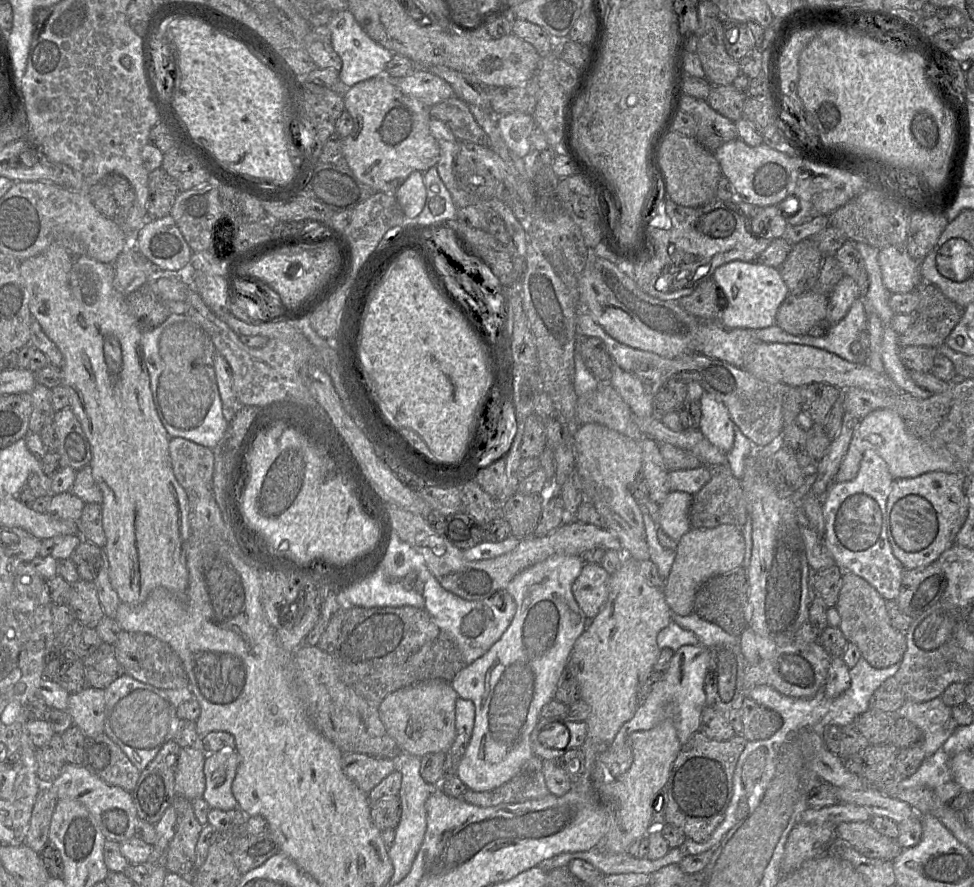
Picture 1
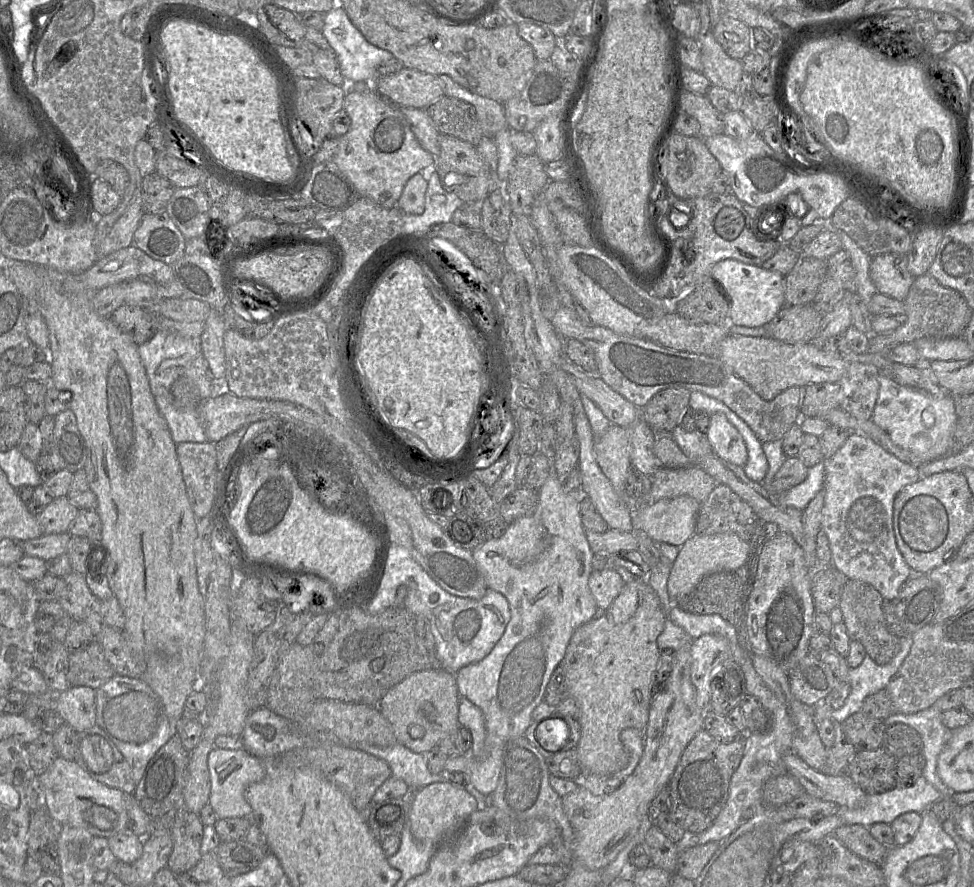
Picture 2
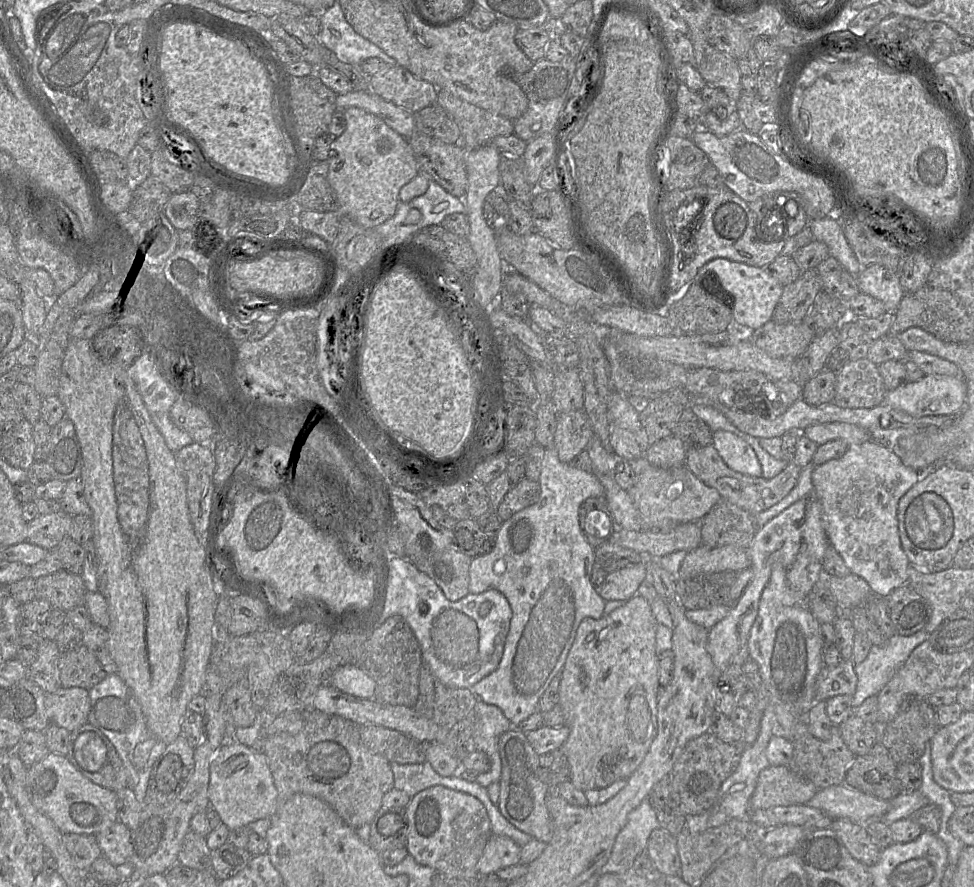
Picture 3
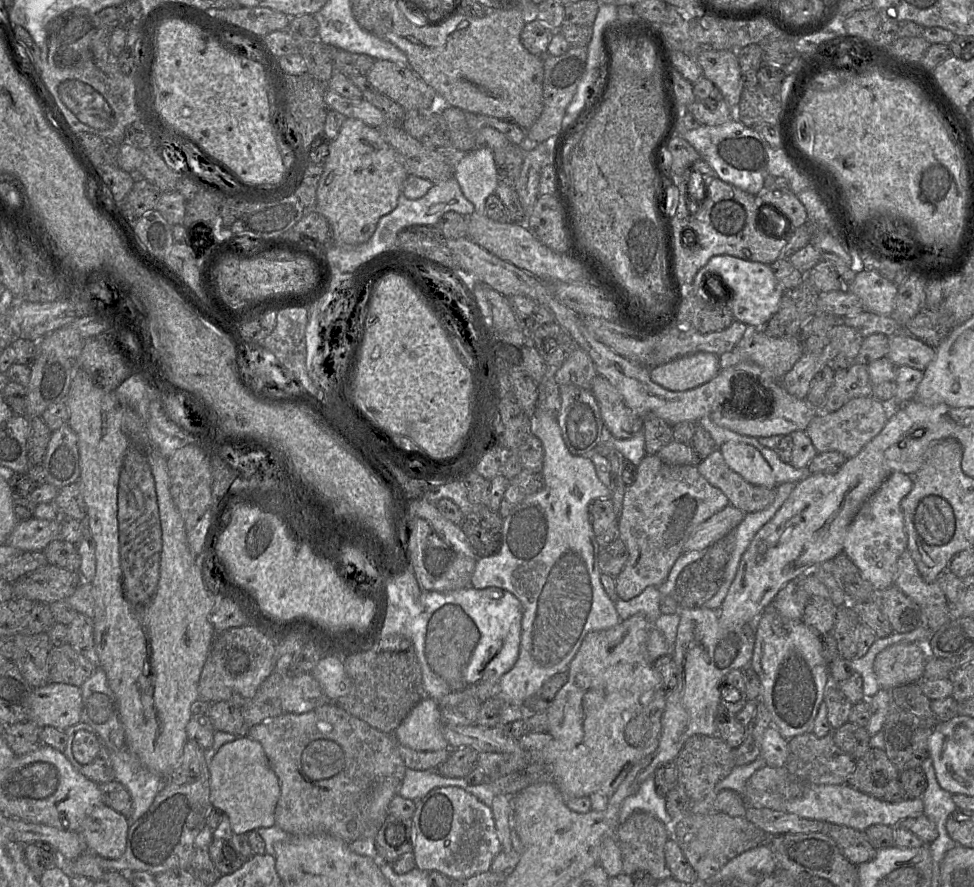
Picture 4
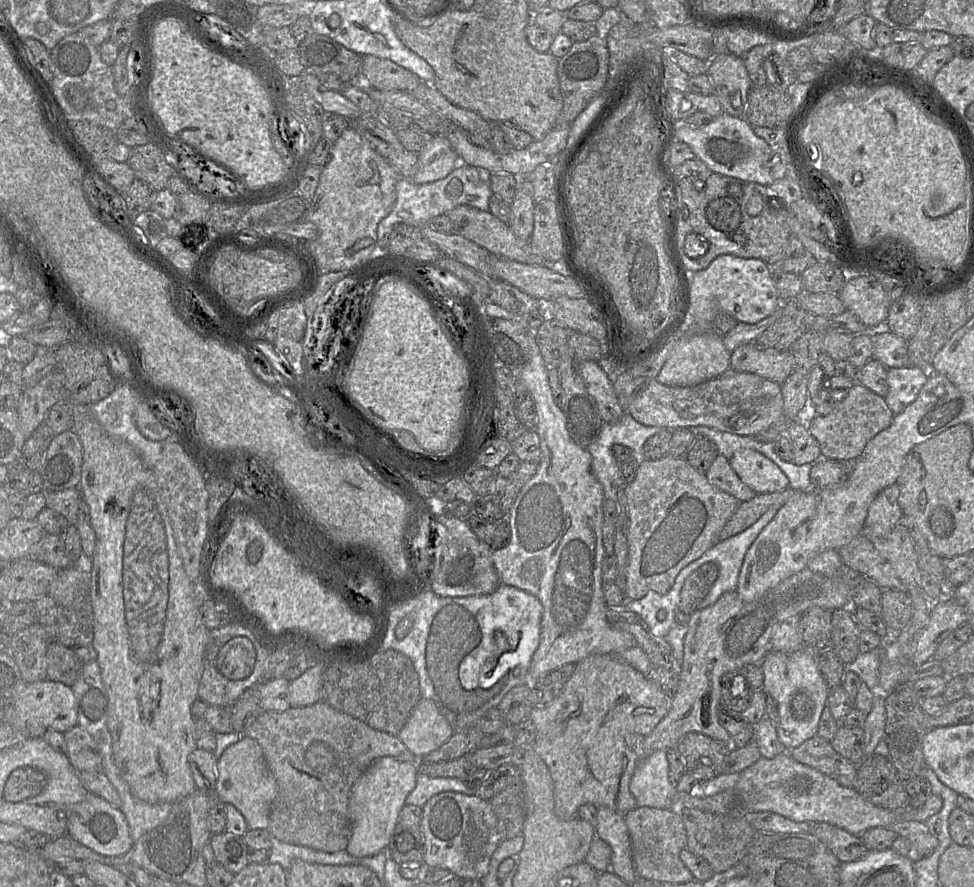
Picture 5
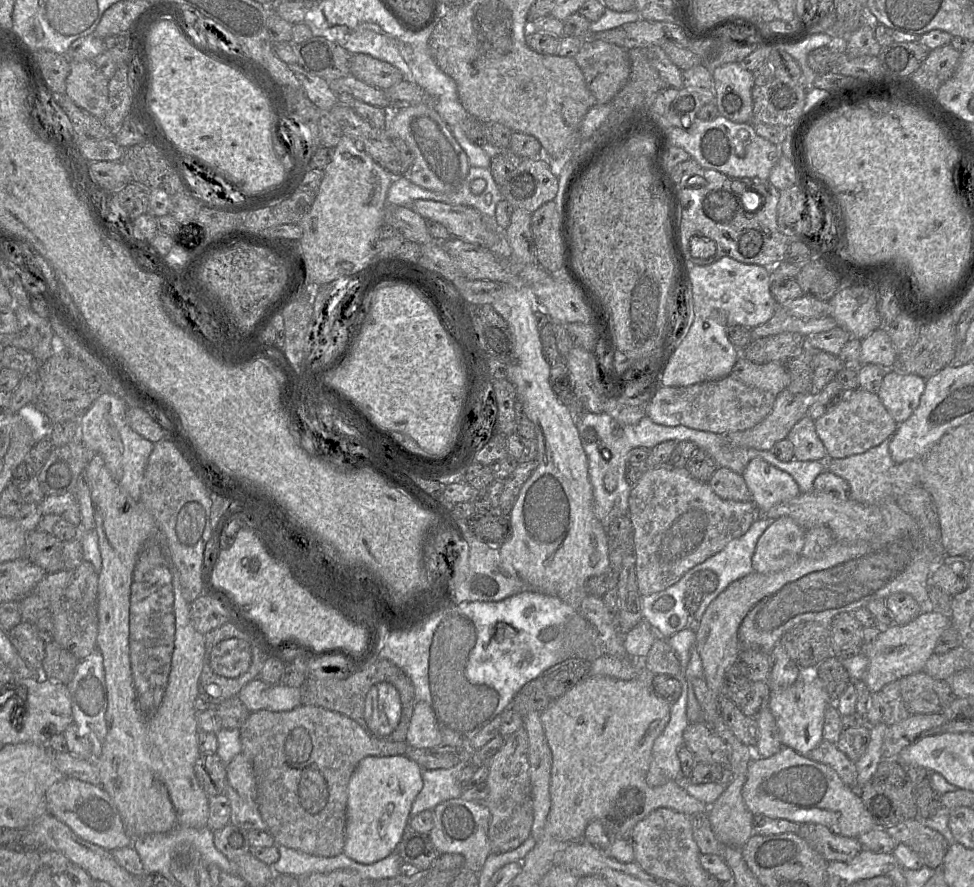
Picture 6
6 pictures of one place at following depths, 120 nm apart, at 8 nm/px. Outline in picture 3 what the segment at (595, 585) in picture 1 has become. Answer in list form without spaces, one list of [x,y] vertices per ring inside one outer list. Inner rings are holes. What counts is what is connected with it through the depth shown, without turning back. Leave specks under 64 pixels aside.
[[[648,557],[641,563],[616,570],[607,575],[598,588],[598,594],[605,601],[628,601],[637,594],[648,572]]]

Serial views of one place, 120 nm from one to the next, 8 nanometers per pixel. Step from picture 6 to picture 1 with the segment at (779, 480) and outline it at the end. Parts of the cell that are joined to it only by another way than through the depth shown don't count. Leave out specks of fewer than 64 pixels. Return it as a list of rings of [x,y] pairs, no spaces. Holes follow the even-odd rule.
[[[705,391],[700,398],[702,416],[699,425],[704,437],[720,451],[727,453],[735,439],[735,425],[722,401]]]

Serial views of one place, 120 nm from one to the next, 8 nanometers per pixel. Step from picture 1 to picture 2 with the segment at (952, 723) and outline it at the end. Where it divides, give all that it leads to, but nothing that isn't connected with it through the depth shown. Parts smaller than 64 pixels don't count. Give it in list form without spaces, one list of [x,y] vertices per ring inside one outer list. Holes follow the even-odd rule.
[[[931,706],[913,714],[894,713],[884,722],[887,727],[896,723],[903,723],[919,733],[923,741],[922,755],[925,759],[922,776],[941,793],[942,798],[950,798],[951,793],[937,773],[938,756],[953,731],[943,724],[942,713],[935,706]]]

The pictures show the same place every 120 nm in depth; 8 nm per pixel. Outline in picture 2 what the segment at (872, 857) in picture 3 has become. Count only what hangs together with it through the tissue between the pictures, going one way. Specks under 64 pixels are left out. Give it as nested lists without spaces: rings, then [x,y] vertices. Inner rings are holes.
[[[841,825],[834,830],[834,835],[850,851],[880,866],[883,865],[889,852],[889,847],[877,841],[869,828],[863,825]]]

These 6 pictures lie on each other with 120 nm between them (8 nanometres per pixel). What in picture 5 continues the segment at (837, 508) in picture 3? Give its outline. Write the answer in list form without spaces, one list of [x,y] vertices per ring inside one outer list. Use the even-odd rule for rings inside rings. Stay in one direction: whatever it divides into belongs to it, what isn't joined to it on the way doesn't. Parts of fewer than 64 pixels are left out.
[[[896,483],[885,488],[871,503],[861,534],[870,539],[887,537],[904,516],[898,497]]]

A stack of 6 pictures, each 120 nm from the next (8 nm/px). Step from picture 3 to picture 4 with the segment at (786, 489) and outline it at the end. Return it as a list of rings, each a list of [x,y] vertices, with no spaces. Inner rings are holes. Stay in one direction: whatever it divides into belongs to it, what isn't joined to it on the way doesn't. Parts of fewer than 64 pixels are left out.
[[[719,449],[714,450],[696,468],[709,484],[727,497],[730,506],[746,514],[764,510],[775,499],[776,488],[755,486],[744,480],[727,466]]]

